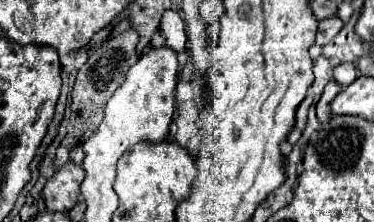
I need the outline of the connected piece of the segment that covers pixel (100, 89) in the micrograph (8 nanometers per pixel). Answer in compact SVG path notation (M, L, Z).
M127 29L127 31L111 37L103 45L99 45L99 47L89 51L89 59L79 69L75 85L73 85L71 117L69 117L69 123L67 123L67 135L61 141L63 147L67 147L67 149L81 147L83 141L87 141L87 137L91 137L91 133L99 127L99 123L103 119L103 109L105 109L109 97L125 81L125 73L129 71L129 67L139 59L137 41L139 41L137 31L135 29Z

